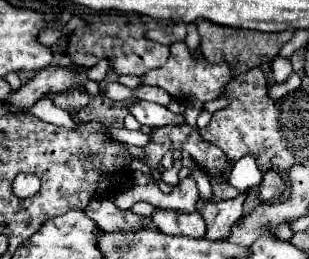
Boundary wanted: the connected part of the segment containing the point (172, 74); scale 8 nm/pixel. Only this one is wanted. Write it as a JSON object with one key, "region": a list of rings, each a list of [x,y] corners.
{"region":[[[176,42],[176,44],[170,46],[170,58],[162,68],[148,70],[142,76],[142,84],[164,88],[172,98],[184,100],[184,102],[190,100],[190,98],[198,98],[200,102],[210,102],[210,100],[214,100],[216,96],[222,94],[224,86],[230,80],[232,80],[232,72],[230,72],[228,64],[208,64],[204,58],[194,60],[184,42]]]}

